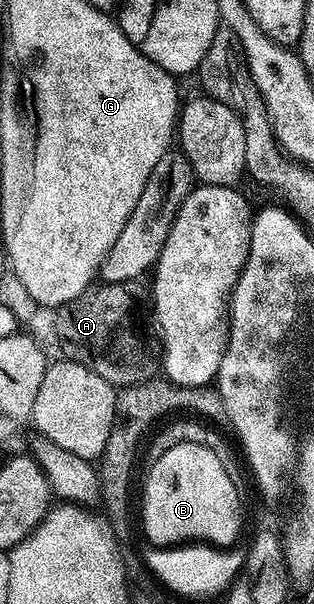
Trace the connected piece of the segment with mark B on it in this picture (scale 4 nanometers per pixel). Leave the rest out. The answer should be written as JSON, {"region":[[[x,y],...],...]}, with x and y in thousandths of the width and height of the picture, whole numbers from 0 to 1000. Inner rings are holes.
{"region":[[[573,737],[564,747],[535,747],[510,768],[468,778],[452,815],[452,879],[459,873],[462,889],[497,904],[487,907],[548,909],[615,896],[736,906],[755,897],[771,856],[745,846],[739,800],[723,800],[688,760],[672,760],[662,747],[637,747],[634,737]]]}

